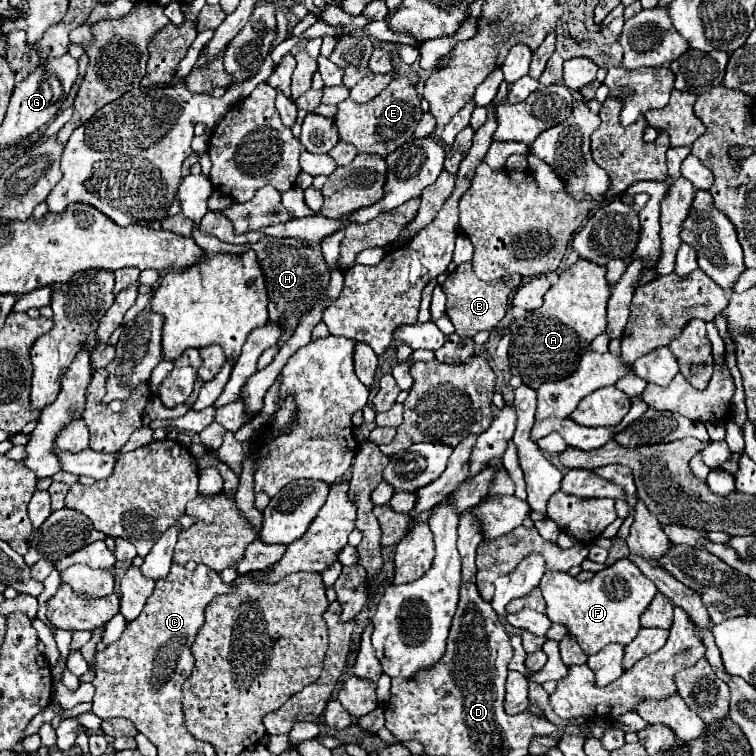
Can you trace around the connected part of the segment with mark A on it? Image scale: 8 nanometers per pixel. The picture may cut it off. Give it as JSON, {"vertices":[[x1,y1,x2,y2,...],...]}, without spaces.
{"vertices":[[577,260,547,290,545,304,541,308,525,312,521,318,513,320,509,362,511,362,511,372,521,376,523,384,537,390,539,384,543,382,561,380,573,374,577,368,575,356,579,340,581,348,589,348,591,340,603,334,607,324,605,308,611,296,605,272,607,268,601,268,599,264,589,264,589,260]]}

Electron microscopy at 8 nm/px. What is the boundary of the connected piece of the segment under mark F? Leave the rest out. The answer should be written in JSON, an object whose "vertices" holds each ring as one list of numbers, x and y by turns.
{"vertices":[[621,558,621,560,613,562,611,566,599,570,591,580,585,580,585,582,575,580,567,572,551,572,551,570,547,570,545,576,541,578,539,588,541,588,545,604,547,604,547,612,545,614,549,616,549,620,565,624,569,628,569,632,577,636,579,646,583,648,585,654,595,654,603,646,607,646,611,642,619,642,619,644,627,646,637,636,637,632,641,628,639,626,639,616,645,612,645,608,649,606,649,602,657,594,657,586,629,558]]}

